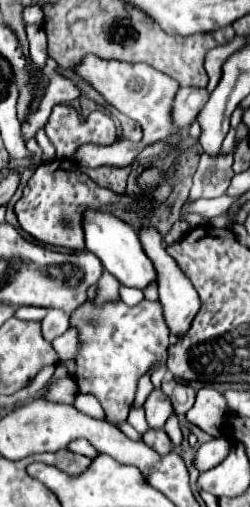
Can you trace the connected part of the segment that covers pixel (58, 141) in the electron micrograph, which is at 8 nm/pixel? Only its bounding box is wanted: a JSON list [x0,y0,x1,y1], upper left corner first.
[44,104,118,158]

